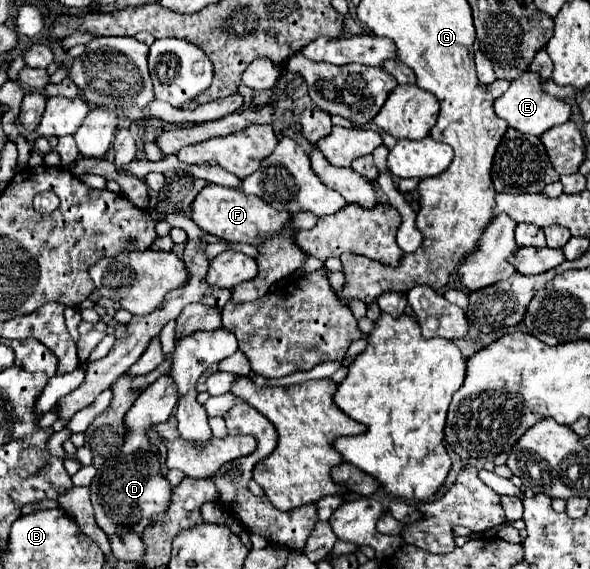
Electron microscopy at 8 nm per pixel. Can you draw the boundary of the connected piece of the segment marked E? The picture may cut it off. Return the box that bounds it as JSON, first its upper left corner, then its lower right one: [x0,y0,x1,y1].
[494,72,570,136]

